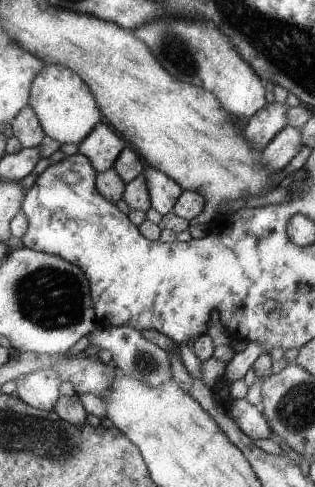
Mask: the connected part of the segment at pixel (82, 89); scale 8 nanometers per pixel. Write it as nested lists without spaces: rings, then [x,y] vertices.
[[[46,64],[45,70],[33,82],[29,105],[36,111],[46,134],[61,145],[79,145],[102,120],[99,104],[89,85],[77,72],[62,65]]]

